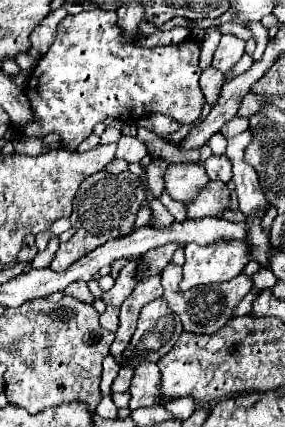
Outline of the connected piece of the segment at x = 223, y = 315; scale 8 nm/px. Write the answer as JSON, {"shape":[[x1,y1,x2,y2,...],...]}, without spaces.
{"shape":[[168,263,160,277,162,277,162,287,164,287,162,297,168,301,170,309,180,315,184,331,190,331,190,333,208,333,208,335,216,333,232,317,232,309,236,307,236,303,252,289,252,279,248,275,240,273,238,277,234,277,230,281,218,283,218,285,206,285,200,289,180,293,178,283,182,279,182,267,174,265,174,263]]}

